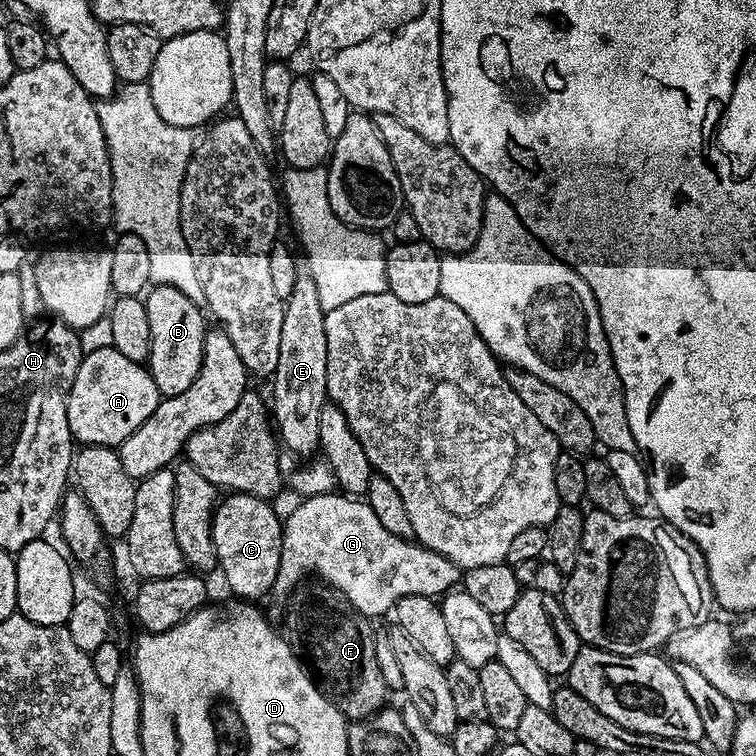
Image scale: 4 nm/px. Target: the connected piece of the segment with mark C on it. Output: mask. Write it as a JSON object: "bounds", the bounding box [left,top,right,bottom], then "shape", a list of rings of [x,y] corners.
{"bounds":[212,492,284,602],"shape":[[[237,492],[235,494],[228,494],[228,496],[219,501],[216,506],[216,511],[212,514],[212,541],[214,542],[214,550],[216,551],[216,563],[219,571],[224,571],[224,580],[228,583],[228,588],[233,592],[233,597],[239,598],[244,602],[260,602],[264,595],[269,595],[272,592],[274,582],[278,578],[278,562],[282,558],[282,538],[284,537],[284,526],[281,517],[276,517],[276,512],[271,507],[273,506],[269,501],[261,500],[258,496],[247,496],[245,492]]]}

